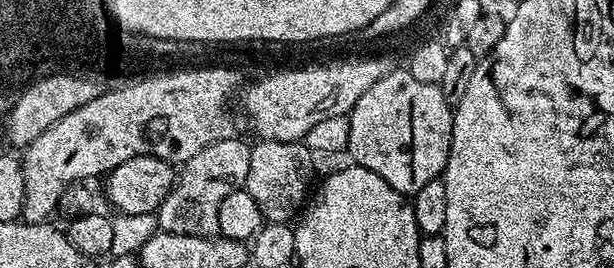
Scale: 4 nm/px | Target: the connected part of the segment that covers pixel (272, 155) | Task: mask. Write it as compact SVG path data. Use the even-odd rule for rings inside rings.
M259 139L257 143L258 145L255 143L250 150L248 178L244 185L246 192L256 198L256 206L260 206L263 217L269 223L285 224L293 221L303 211L311 195L310 183L314 180L315 153L311 152L305 143L296 140L276 142Z

